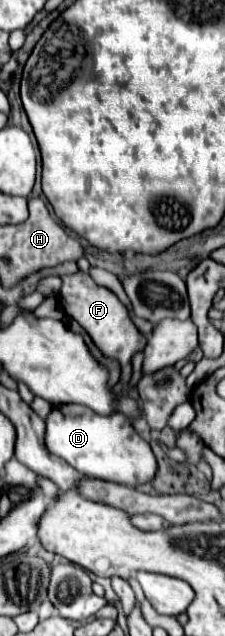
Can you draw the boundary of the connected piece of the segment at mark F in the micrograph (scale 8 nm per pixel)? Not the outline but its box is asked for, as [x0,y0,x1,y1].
[58,271,146,383]

